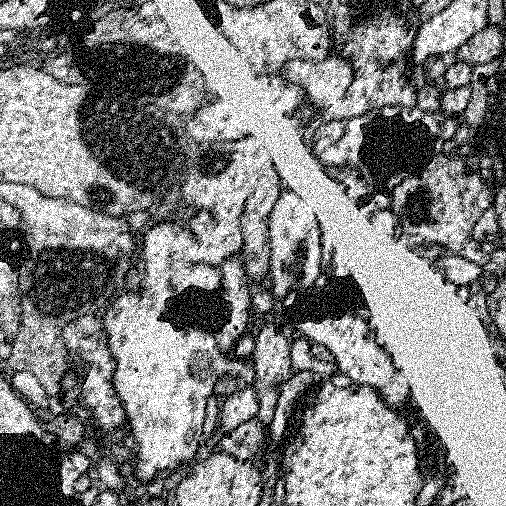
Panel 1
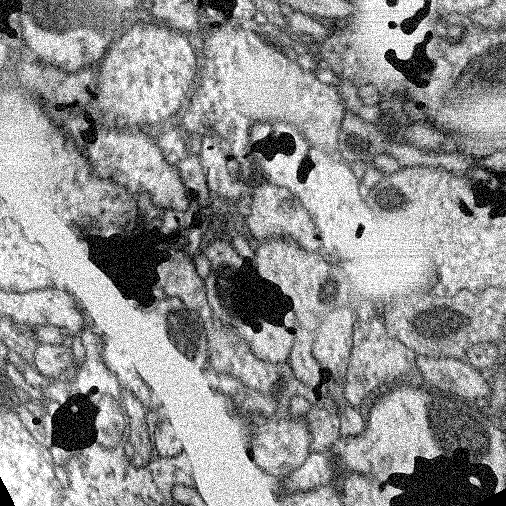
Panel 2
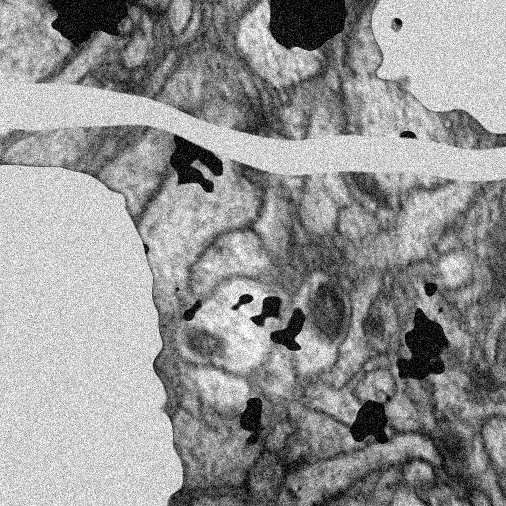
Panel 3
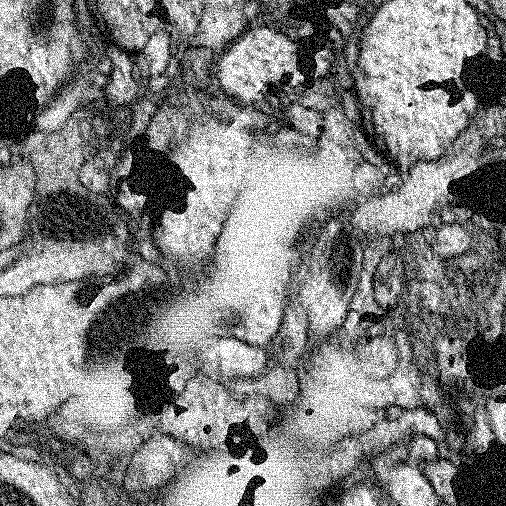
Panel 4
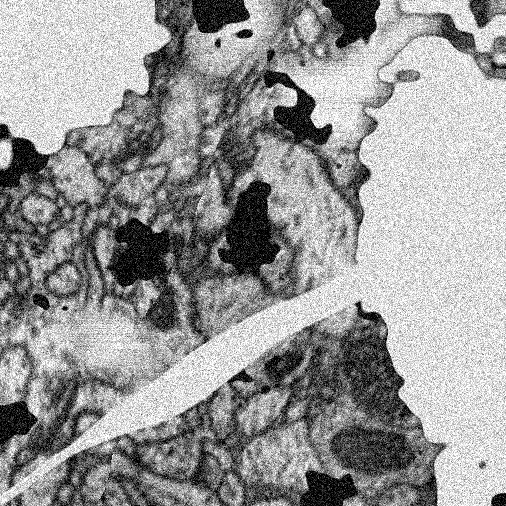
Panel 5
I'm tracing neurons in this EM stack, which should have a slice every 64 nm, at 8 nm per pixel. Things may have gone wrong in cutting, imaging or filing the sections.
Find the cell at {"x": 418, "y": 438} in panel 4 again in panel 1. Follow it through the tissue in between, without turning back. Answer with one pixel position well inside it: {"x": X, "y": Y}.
{"x": 460, "y": 74}

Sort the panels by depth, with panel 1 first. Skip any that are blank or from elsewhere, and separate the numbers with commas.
1, 4, 3, 5, 2

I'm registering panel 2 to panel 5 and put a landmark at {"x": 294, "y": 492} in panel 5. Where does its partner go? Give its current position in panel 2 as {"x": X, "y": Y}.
{"x": 405, "y": 386}

